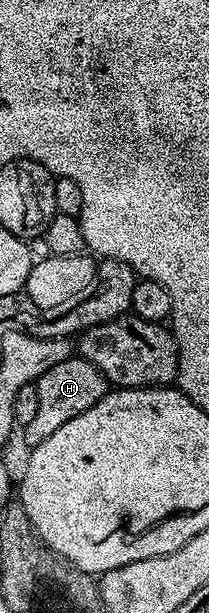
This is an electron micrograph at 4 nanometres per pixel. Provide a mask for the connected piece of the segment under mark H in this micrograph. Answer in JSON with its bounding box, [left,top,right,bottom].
[22,356,110,448]

